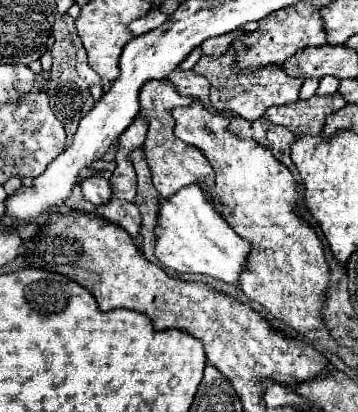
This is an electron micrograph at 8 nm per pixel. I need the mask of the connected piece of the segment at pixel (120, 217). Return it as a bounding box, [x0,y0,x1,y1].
[96,197,142,247]

